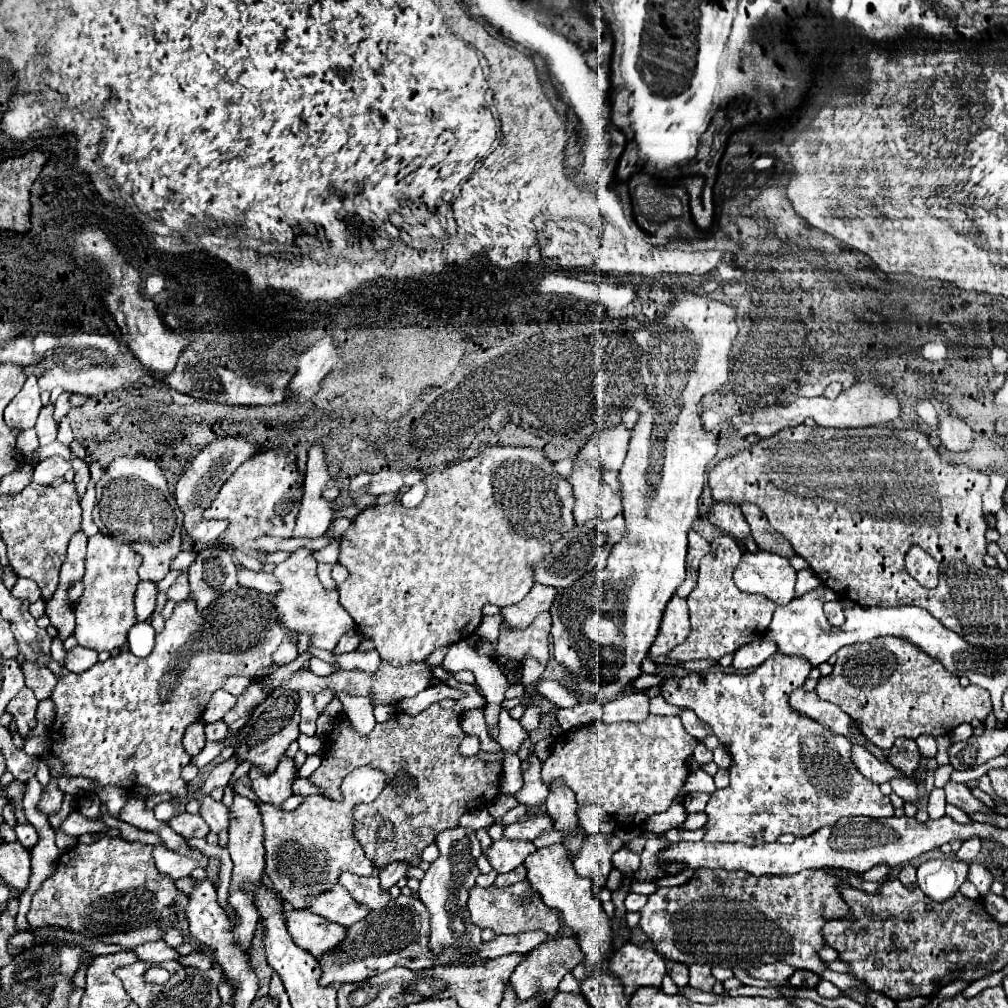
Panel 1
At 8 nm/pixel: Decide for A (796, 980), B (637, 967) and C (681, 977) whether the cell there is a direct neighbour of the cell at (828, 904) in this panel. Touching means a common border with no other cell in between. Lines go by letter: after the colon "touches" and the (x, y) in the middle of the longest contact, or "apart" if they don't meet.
A: touches (809, 970)
B: touches (659, 953)
C: touches (681, 963)

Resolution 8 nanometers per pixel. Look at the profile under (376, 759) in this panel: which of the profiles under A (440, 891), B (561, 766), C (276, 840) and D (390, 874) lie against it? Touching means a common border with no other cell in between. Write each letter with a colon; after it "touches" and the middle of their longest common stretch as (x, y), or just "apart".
A: touches (443, 830)
B: apart
C: touches (359, 842)
D: touches (392, 863)

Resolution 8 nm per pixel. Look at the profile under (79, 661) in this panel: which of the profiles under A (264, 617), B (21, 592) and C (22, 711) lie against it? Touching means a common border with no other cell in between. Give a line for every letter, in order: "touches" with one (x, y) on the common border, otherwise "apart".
A: touches (79, 672)
B: apart
C: apart

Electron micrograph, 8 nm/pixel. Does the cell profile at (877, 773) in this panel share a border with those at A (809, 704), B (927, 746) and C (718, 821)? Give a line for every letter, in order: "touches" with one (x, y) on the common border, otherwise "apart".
A: touches (870, 752)
B: apart
C: touches (858, 769)

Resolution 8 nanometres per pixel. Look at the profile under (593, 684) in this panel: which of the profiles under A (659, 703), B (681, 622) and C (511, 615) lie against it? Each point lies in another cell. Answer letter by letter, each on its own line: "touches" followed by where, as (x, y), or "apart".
A: apart
B: touches (659, 626)
C: touches (554, 599)

